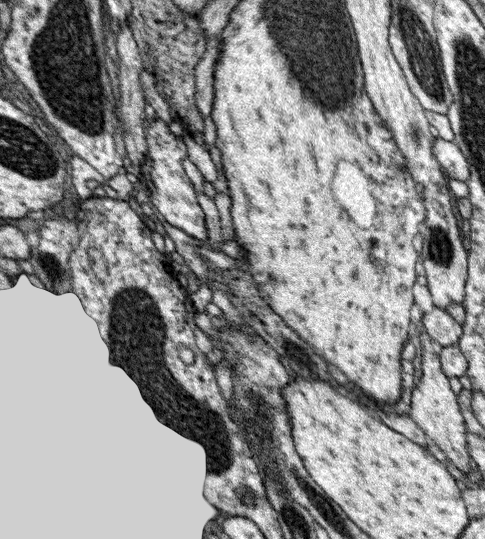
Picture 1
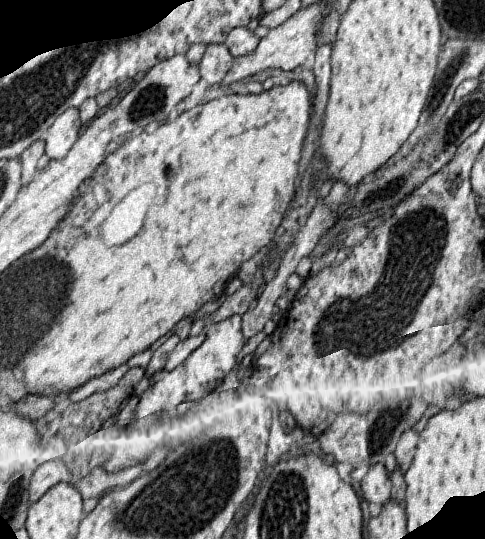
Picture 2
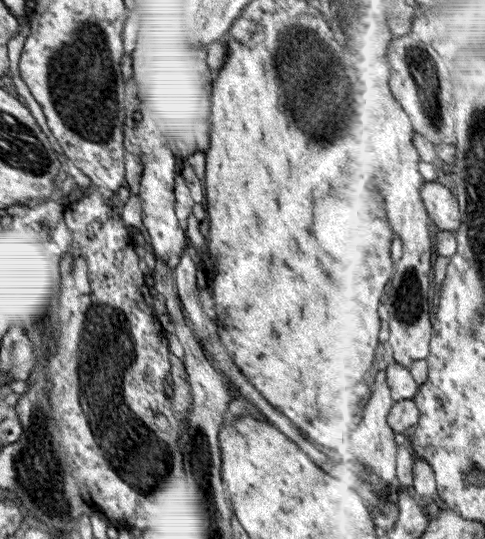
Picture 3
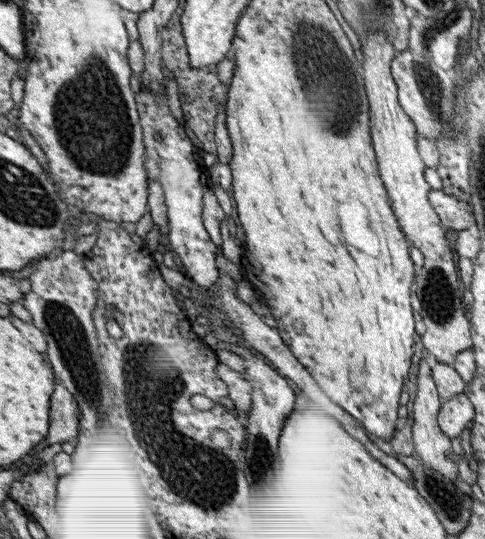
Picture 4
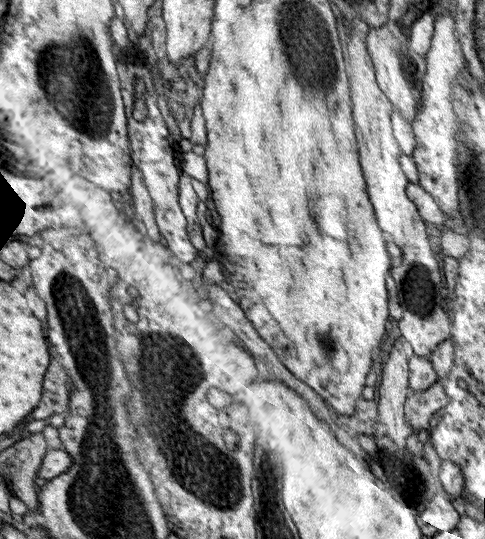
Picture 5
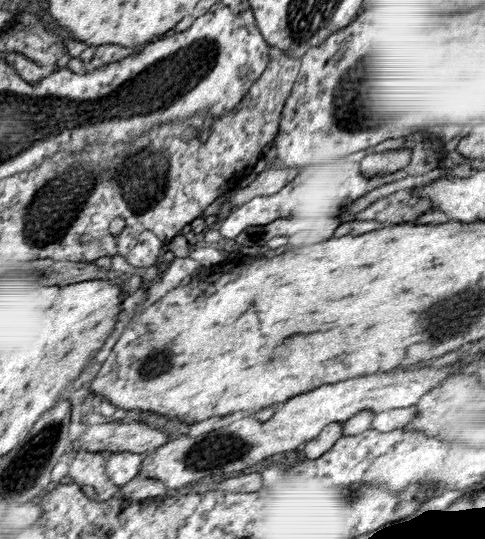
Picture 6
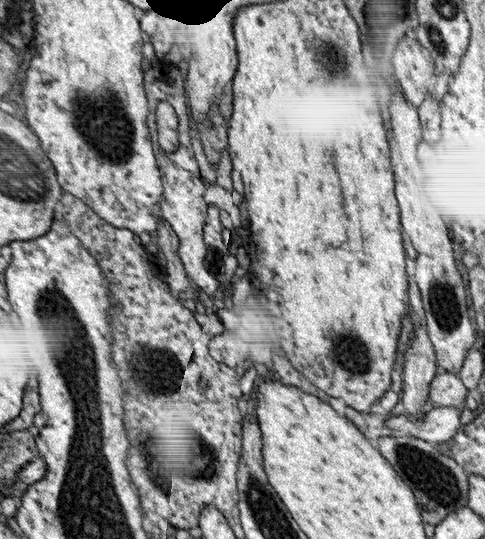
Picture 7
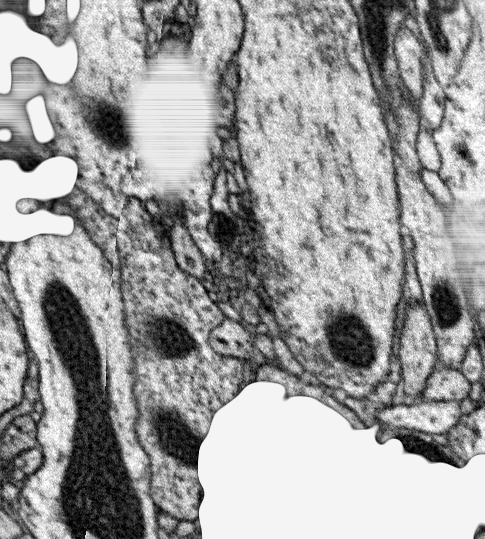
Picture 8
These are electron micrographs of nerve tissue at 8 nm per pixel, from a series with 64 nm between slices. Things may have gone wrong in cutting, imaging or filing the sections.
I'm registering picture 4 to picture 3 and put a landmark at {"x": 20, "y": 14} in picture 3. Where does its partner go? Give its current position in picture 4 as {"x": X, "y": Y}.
{"x": 16, "y": 50}

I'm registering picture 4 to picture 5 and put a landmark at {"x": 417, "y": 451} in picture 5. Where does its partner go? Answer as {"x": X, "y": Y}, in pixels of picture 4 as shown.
{"x": 458, "y": 466}

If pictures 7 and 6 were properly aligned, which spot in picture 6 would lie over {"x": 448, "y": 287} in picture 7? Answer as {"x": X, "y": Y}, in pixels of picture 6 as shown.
{"x": 228, "y": 457}

